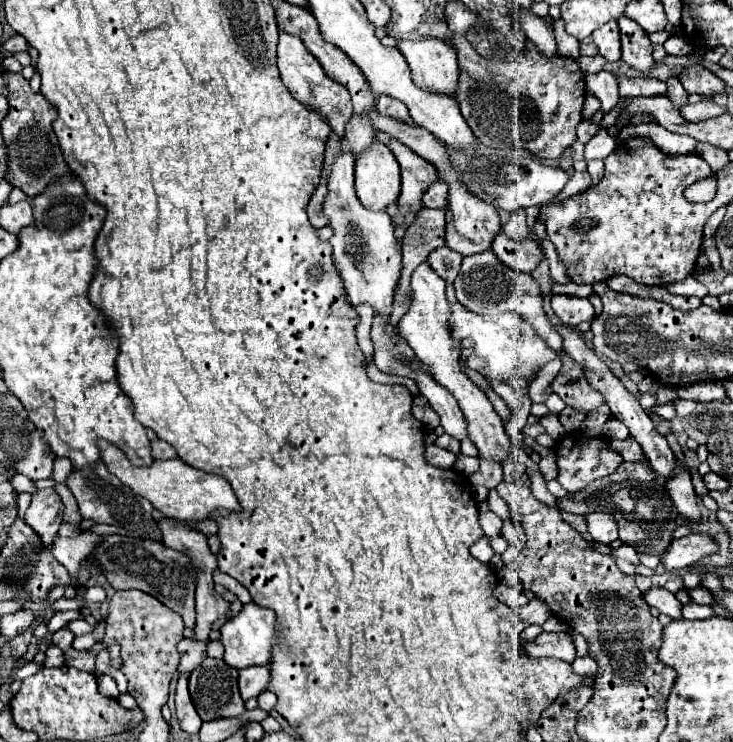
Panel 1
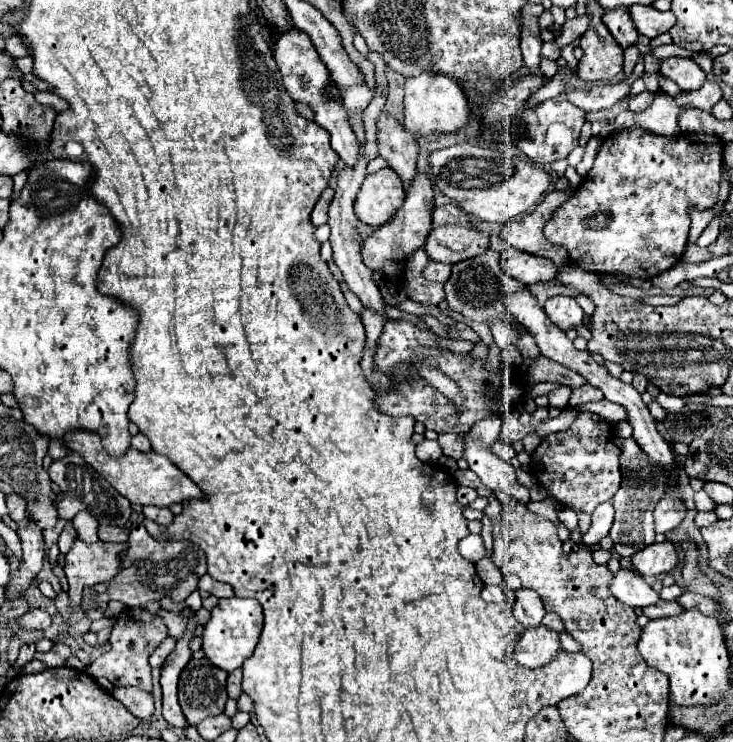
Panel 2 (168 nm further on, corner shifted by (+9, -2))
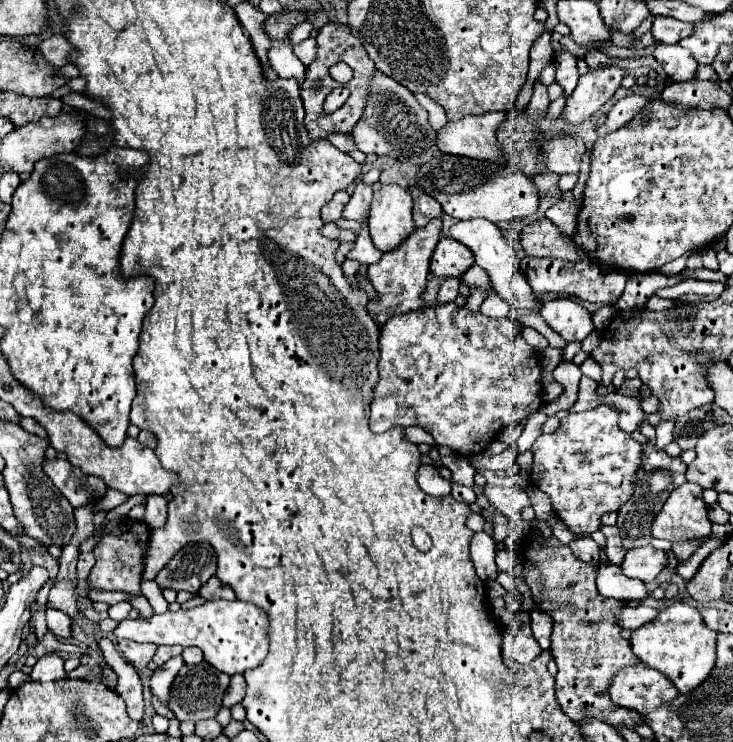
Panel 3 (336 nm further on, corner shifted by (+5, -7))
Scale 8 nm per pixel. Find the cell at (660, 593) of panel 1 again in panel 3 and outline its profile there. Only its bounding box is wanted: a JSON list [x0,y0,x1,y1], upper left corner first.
[597,564,649,602]

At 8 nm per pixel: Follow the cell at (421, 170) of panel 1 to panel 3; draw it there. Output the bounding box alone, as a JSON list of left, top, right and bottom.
[367,218,441,324]

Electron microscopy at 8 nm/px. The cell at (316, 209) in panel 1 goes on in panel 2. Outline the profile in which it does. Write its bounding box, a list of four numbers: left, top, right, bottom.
[311,187,333,227]

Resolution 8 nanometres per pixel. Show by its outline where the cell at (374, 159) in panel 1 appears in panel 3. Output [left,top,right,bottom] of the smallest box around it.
[367,184,415,252]

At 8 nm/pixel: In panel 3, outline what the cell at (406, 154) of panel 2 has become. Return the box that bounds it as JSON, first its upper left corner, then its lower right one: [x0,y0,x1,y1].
[407,186,443,226]

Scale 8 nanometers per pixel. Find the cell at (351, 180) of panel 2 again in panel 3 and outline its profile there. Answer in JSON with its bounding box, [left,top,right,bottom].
[347,224,383,264]

